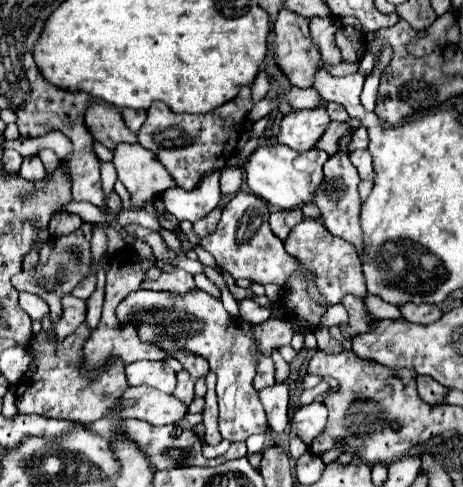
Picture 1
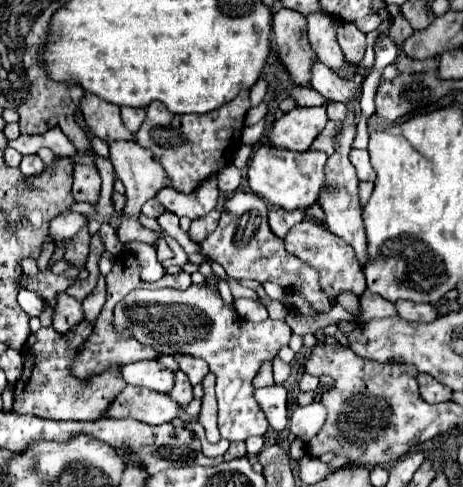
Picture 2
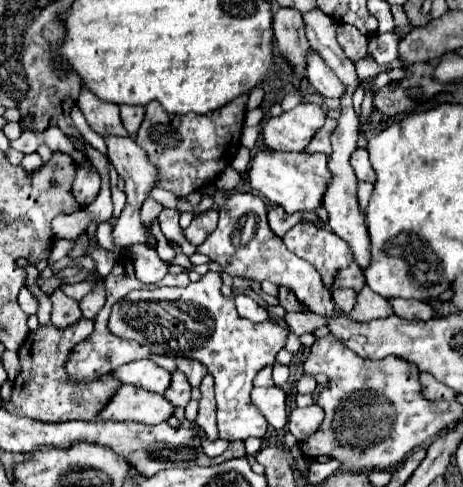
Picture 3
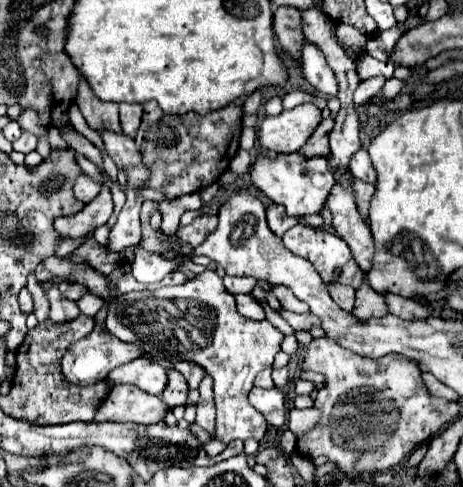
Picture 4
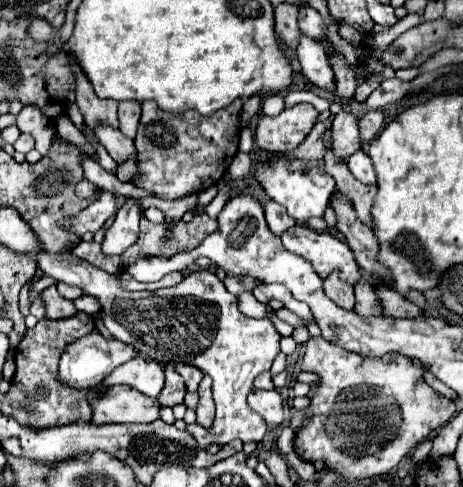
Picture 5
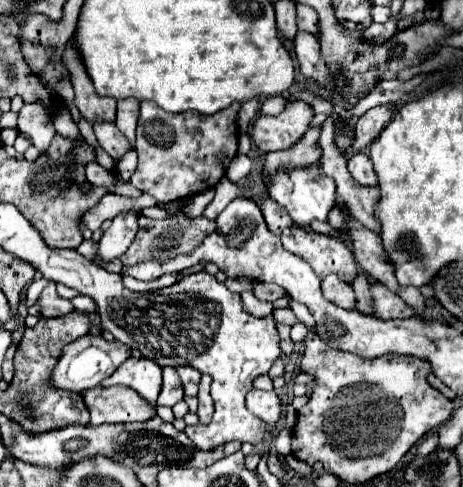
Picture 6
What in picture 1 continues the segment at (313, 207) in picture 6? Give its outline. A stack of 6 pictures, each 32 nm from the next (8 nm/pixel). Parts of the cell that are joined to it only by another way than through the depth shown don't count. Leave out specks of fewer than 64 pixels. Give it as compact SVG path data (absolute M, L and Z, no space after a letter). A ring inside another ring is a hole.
M266 142L250 154L250 158L244 162L244 170L246 170L248 186L256 196L264 198L266 202L282 210L292 210L314 200L314 194L324 180L322 166L326 160L328 154L322 150L296 152L292 148L284 148L282 144Z

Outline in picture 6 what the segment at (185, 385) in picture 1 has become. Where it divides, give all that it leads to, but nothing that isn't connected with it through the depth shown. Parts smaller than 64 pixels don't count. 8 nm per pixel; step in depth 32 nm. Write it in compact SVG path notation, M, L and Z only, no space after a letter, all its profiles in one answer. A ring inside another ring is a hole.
M164 368L162 372L164 372L164 384L162 384L162 392L158 396L158 406L174 406L176 402L180 402L184 398L180 378L176 376L174 368Z

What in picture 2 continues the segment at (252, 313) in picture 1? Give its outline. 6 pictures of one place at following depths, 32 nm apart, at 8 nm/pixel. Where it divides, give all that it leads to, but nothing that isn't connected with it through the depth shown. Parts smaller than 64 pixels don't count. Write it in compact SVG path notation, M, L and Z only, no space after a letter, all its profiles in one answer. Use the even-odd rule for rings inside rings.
M236 298L234 300L234 306L236 306L236 312L240 318L244 320L252 320L252 322L262 322L268 318L268 312L262 304L250 300L250 298Z

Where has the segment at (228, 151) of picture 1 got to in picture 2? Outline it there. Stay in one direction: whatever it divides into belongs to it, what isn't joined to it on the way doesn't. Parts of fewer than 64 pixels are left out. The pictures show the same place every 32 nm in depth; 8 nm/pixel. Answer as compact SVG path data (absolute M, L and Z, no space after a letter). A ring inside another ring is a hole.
M240 92L236 100L202 116L198 114L176 116L168 112L164 104L152 102L146 108L146 120L142 122L136 134L136 142L142 148L148 148L154 160L166 170L166 176L170 180L168 188L182 194L190 194L198 186L202 186L204 180L216 176L224 166L232 162L232 156L240 146L240 136L248 108L250 108L248 92Z

